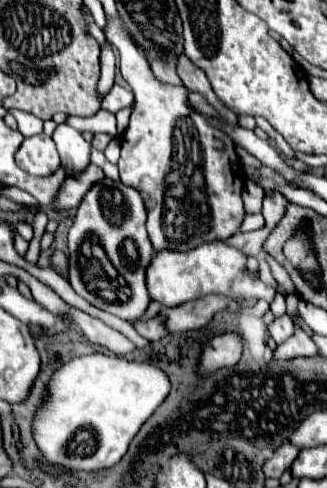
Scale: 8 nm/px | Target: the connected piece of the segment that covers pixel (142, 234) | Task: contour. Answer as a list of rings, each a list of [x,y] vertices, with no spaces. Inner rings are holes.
[[[91,186],[91,190],[87,190],[83,202],[75,212],[73,226],[69,228],[69,258],[71,258],[69,284],[73,286],[73,290],[85,300],[89,300],[93,306],[107,310],[127,322],[133,322],[147,310],[149,304],[149,294],[145,288],[145,268],[151,260],[151,254],[153,254],[153,246],[147,234],[147,210],[141,194],[131,186]],[[91,236],[99,240],[99,246],[105,250],[111,264],[119,272],[123,272],[123,278],[127,280],[133,294],[133,298],[129,298],[125,304],[109,304],[87,290],[79,272],[79,248]]]

